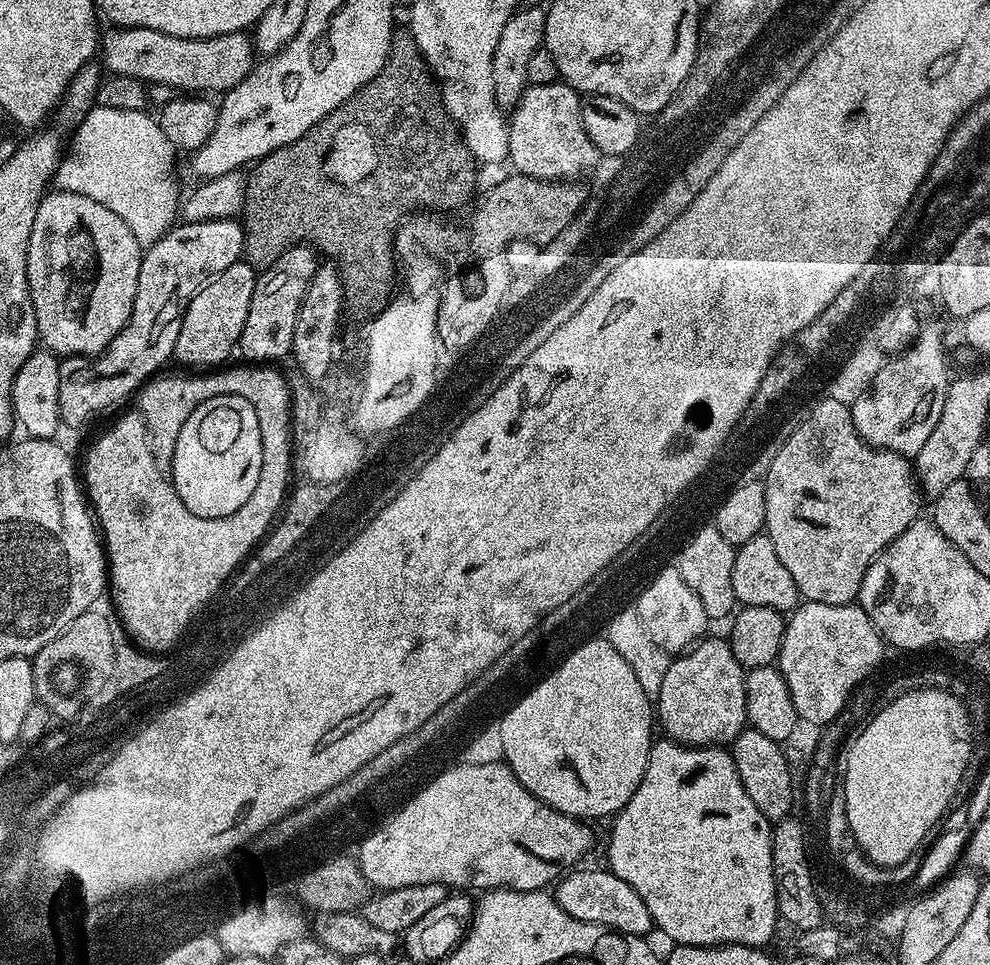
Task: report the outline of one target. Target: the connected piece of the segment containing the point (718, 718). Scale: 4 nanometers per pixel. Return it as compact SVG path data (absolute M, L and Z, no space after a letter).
M701 639L691 648L679 653L669 663L666 678L662 682L662 690L654 697L654 712L658 724L664 727L663 735L677 744L687 744L690 748L710 748L728 746L740 737L748 724L746 714L746 686L744 678L746 669L734 658L734 650L727 639Z

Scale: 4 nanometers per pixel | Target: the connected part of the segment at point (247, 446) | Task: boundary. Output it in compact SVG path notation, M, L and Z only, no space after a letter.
M215 396L186 418L186 426L182 426L173 448L170 479L190 514L222 518L234 514L250 498L263 457L255 403L247 396Z

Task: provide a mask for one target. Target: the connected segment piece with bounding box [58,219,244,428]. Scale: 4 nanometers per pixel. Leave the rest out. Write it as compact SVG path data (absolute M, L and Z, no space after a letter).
M235 219L231 220L207 220L206 222L196 222L189 224L187 222L177 223L175 226L169 228L168 233L162 237L158 242L151 244L150 247L141 255L140 269L138 270L138 294L134 294L134 310L132 316L128 319L128 324L121 330L114 339L108 344L105 352L100 353L99 356L69 356L60 361L60 381L58 382L58 406L60 407L60 418L65 425L68 424L72 428L76 428L79 424L87 422L91 416L96 416L99 412L104 412L107 408L112 408L115 404L120 404L128 395L135 393L137 389L143 385L144 381L157 375L161 371L160 368L169 359L173 359L176 351L176 343L178 342L178 330L182 330L182 318L184 311L188 309L188 303L196 297L196 292L204 287L210 280L215 280L217 276L222 275L225 270L232 264L237 263L241 259L244 251L244 229Z

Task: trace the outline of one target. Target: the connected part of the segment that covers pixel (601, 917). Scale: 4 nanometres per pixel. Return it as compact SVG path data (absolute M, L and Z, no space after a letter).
M603 867L583 868L561 875L555 885L557 888L556 892L554 891L554 898L558 906L566 910L566 914L570 914L570 918L591 924L602 924L605 928L620 932L624 936L644 938L649 935L650 930L653 931L655 924L652 915L646 910L646 902L638 898L638 890L634 890L634 886L622 882L622 878L618 878L611 870L605 870Z

